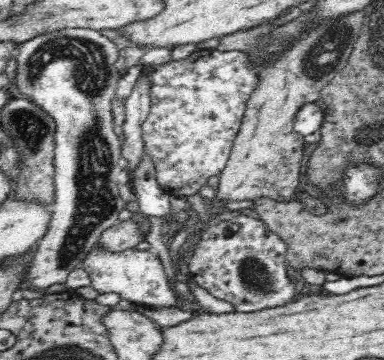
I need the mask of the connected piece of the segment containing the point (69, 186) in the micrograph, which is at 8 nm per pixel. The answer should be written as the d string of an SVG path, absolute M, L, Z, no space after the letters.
M61 29L61 31L51 31L51 33L45 33L45 35L39 35L39 37L33 37L29 41L25 41L19 44L19 49L17 53L17 63L18 63L18 87L20 91L25 93L25 97L31 98L33 102L45 109L45 112L53 116L53 121L55 121L55 127L57 127L57 133L55 133L55 141L57 141L57 147L55 147L55 202L51 205L51 221L49 221L49 228L44 233L43 237L37 243L37 251L34 253L33 259L27 269L27 275L25 275L25 281L23 281L22 286L29 288L28 284L32 283L34 287L47 287L53 285L53 283L65 283L67 275L75 267L82 267L87 253L93 249L93 246L99 242L99 237L103 231L113 228L119 220L119 215L121 211L123 212L126 202L123 201L117 187L117 181L119 181L119 173L124 171L126 161L122 156L122 150L120 147L119 140L115 135L112 128L112 111L110 108L110 101L112 97L115 96L115 91L117 91L117 81L121 78L121 73L115 67L117 59L119 59L120 48L111 42L111 39L107 38L105 35L101 34L100 31L93 31L91 29Z

